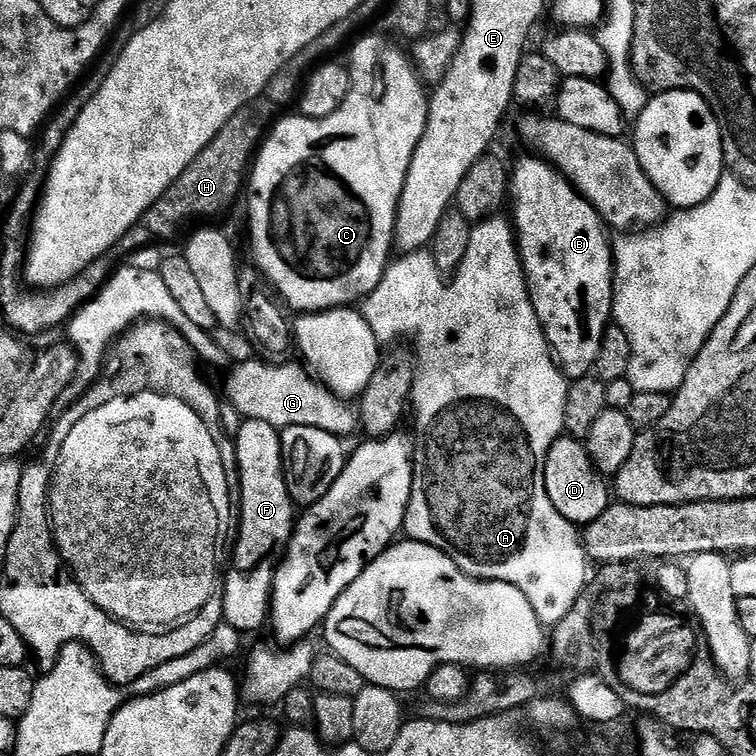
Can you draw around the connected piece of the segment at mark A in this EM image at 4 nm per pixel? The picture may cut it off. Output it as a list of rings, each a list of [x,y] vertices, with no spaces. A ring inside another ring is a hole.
[[[497,214],[489,220],[481,220],[473,227],[470,234],[470,246],[466,250],[466,258],[462,258],[462,266],[456,273],[452,285],[447,288],[440,275],[438,266],[434,262],[431,251],[421,250],[410,252],[399,257],[400,261],[387,269],[378,286],[372,291],[370,298],[362,304],[362,314],[366,322],[378,333],[381,341],[400,342],[405,336],[414,345],[416,357],[416,381],[412,387],[410,401],[411,411],[416,411],[416,432],[414,431],[414,451],[412,454],[412,493],[408,503],[408,513],[404,519],[403,531],[411,539],[434,546],[442,550],[470,578],[475,580],[497,580],[506,582],[522,594],[526,594],[526,602],[534,606],[534,614],[545,626],[554,626],[572,608],[577,607],[580,591],[584,588],[584,579],[588,576],[590,561],[584,553],[582,536],[577,525],[571,524],[554,508],[546,492],[546,474],[544,463],[550,448],[564,432],[564,415],[566,414],[566,394],[569,381],[556,363],[548,340],[540,325],[532,297],[528,290],[528,283],[524,277],[524,262],[520,258],[520,250],[516,246],[516,233],[511,219],[503,220],[503,215]]]

